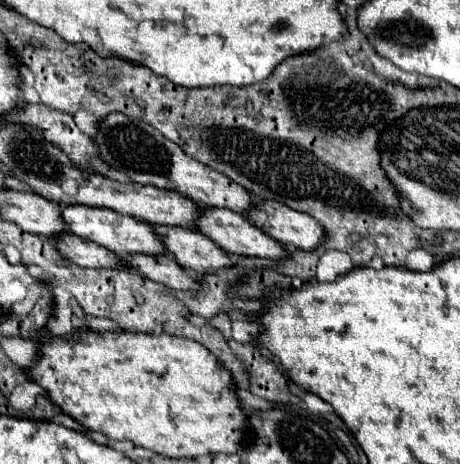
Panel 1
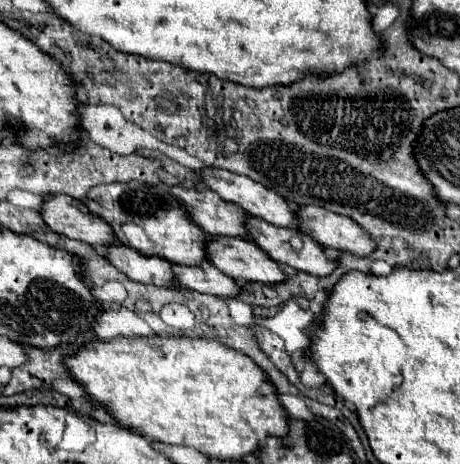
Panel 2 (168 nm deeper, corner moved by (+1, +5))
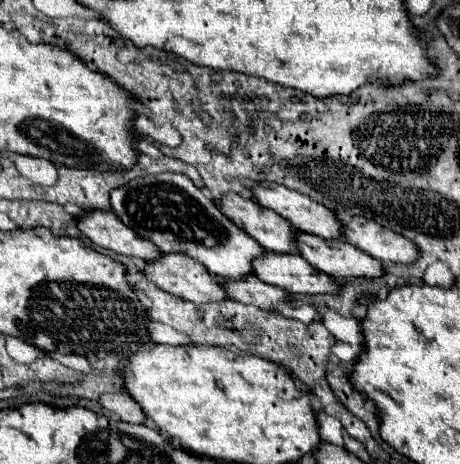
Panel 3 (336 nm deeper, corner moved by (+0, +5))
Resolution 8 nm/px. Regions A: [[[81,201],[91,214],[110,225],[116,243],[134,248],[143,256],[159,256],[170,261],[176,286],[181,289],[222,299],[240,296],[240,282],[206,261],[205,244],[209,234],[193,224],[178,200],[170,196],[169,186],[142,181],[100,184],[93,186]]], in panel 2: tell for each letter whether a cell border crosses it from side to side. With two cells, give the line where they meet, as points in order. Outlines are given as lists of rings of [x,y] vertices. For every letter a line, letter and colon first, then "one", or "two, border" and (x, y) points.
A: two, border (205, 261), (203, 260), (195, 265), (172, 264)

